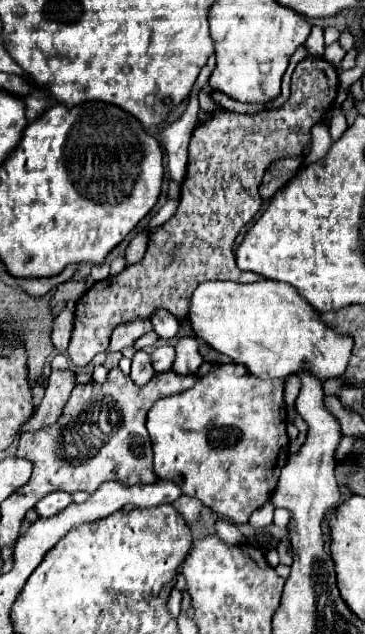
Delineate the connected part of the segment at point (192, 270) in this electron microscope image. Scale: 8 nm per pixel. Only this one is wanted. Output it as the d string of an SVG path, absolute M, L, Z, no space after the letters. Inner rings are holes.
M305 58L297 64L291 76L291 98L277 110L263 110L255 114L237 114L231 110L225 110L217 106L205 122L201 122L191 136L189 144L189 166L187 176L181 184L181 200L179 208L173 214L171 220L163 224L167 230L167 238L161 244L153 242L153 236L149 238L147 252L141 260L141 266L145 272L129 272L129 266L115 278L105 278L97 282L93 288L85 292L85 296L77 302L75 312L75 328L69 344L69 358L75 366L87 366L93 356L99 352L109 350L109 336L115 330L115 326L123 322L131 322L137 318L149 318L157 308L169 308L171 314L175 314L181 322L187 322L189 314L189 302L191 294L201 282L207 280L231 280L241 284L251 284L265 280L263 276L255 272L243 272L237 268L235 254L233 254L233 242L239 234L239 230L259 212L263 200L259 196L259 184L263 180L265 170L279 158L285 156L301 156L305 146L311 142L311 128L319 124L325 114L331 110L339 88L339 74L331 62L325 58Z

